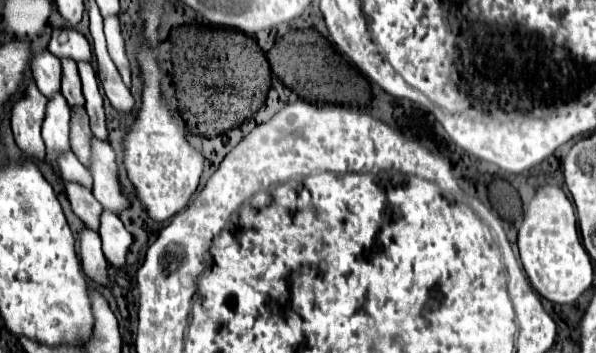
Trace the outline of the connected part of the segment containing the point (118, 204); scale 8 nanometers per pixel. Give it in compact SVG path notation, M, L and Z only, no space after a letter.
M93 139L93 161L89 171L95 179L93 195L103 205L103 209L119 215L123 209L131 207L127 197L123 195L123 189L119 183L117 155L109 143Z

